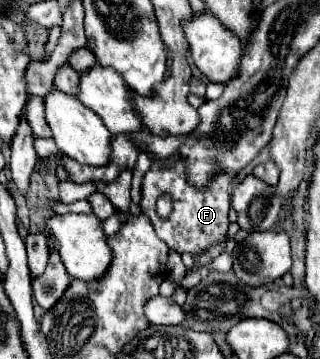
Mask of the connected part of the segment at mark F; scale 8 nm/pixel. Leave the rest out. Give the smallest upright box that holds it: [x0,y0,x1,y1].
[141,158,233,254]

